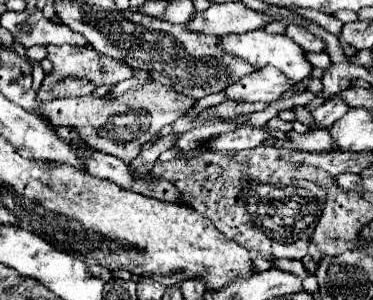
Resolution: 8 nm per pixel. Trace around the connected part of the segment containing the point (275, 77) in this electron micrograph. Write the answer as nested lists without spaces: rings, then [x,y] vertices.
[[[266,66],[228,86],[224,94],[234,102],[274,102],[294,88],[296,82],[288,82],[288,78],[280,74],[280,70]]]

